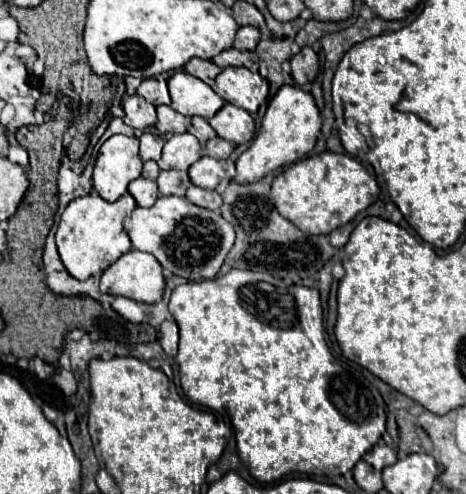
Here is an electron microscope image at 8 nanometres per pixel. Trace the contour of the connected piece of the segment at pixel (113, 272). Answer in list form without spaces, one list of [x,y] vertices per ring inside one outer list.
[[[129,250],[101,276],[101,292],[145,304],[159,302],[163,288],[165,278],[161,264],[155,256],[141,250]]]

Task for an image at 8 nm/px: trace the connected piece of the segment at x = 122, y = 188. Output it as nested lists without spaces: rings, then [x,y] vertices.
[[[111,136],[99,150],[93,170],[93,188],[107,202],[115,202],[127,192],[131,180],[139,178],[143,162],[139,158],[139,140],[129,136]]]

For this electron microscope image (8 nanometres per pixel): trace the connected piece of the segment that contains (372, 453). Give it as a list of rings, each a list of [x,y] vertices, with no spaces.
[[[375,446],[363,456],[363,460],[369,462],[375,470],[383,470],[385,466],[391,466],[397,462],[397,452],[389,446]]]

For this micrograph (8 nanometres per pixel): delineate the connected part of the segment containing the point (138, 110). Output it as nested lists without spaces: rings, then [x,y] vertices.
[[[133,94],[123,102],[125,110],[125,124],[131,128],[149,128],[155,126],[157,116],[155,116],[155,106],[149,104],[143,96]]]

